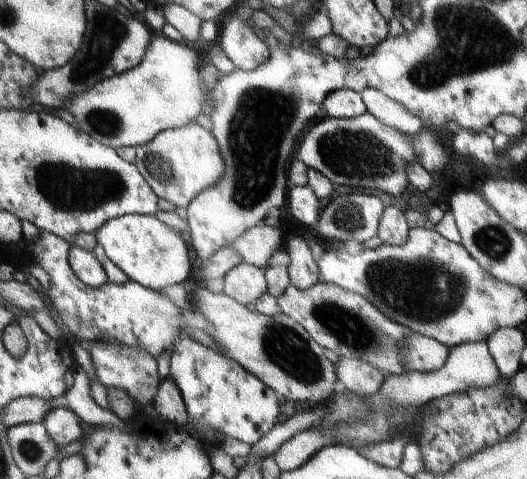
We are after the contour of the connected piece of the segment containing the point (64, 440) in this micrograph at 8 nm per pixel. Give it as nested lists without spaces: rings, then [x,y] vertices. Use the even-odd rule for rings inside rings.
[[[66,408],[50,410],[41,421],[45,431],[51,435],[53,443],[60,449],[68,443],[81,439],[84,431],[79,423],[81,423],[79,417]]]

